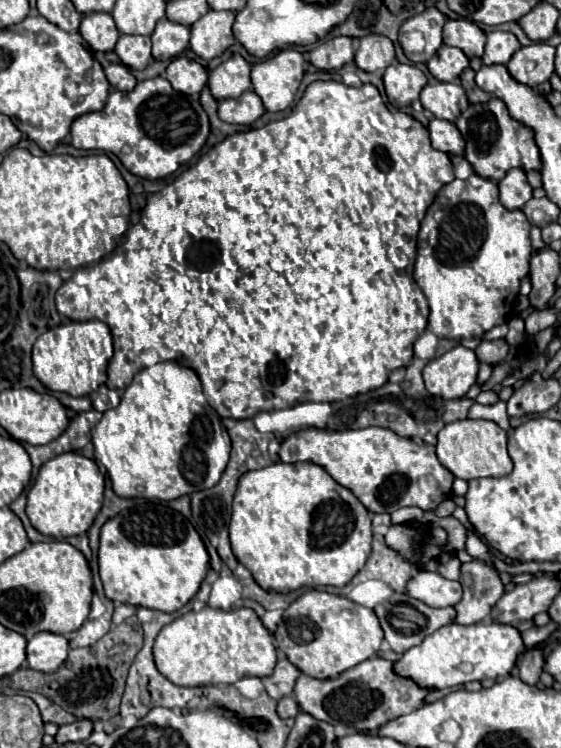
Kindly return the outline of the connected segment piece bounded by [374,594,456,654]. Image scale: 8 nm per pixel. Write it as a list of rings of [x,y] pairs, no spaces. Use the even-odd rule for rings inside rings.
[[[392,594],[386,602],[378,604],[374,608],[374,612],[376,612],[376,616],[378,616],[380,624],[382,624],[382,630],[386,634],[386,642],[398,654],[406,652],[412,646],[418,646],[424,640],[424,636],[432,634],[440,626],[450,624],[452,622],[452,614],[456,614],[452,606],[448,606],[448,608],[430,608],[424,602],[420,602],[416,598],[410,598],[408,594]]]

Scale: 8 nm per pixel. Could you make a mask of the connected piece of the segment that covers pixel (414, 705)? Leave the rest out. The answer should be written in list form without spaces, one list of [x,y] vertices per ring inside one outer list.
[[[378,656],[360,662],[338,678],[316,680],[306,674],[300,674],[294,684],[294,698],[302,712],[332,726],[338,726],[338,722],[342,722],[352,732],[372,732],[376,730],[376,726],[382,726],[392,718],[418,710],[420,706],[424,706],[426,692],[428,690],[418,688],[414,682],[396,678],[396,674],[392,674],[392,662]]]

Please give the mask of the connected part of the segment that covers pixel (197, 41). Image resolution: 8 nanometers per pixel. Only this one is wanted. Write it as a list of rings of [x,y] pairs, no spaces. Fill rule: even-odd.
[[[208,10],[198,22],[190,26],[192,32],[190,48],[194,50],[194,54],[204,60],[220,56],[226,48],[234,44],[232,24],[234,24],[232,12]]]

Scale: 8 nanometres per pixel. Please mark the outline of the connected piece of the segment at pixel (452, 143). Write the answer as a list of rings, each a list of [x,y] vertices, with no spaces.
[[[432,118],[428,124],[428,132],[432,148],[446,154],[464,154],[464,138],[460,138],[460,132],[452,122]]]

